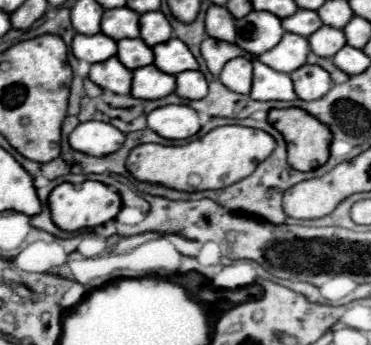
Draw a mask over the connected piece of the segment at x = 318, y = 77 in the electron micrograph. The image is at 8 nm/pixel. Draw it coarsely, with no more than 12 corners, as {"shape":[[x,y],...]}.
{"shape":[[300,66],[290,74],[300,100],[318,100],[330,88],[320,66]]}

